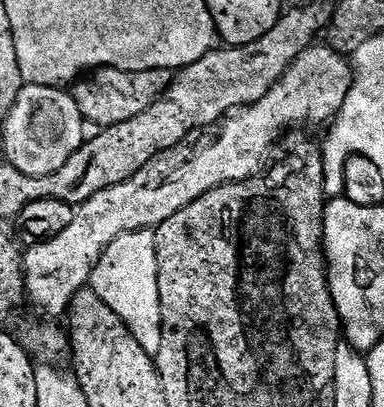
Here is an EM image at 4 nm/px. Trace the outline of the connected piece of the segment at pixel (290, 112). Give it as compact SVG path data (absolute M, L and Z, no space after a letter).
M325 42L314 43L313 47L303 50L285 76L279 78L279 82L275 82L259 102L238 108L226 116L217 140L211 141L194 160L187 161L170 180L148 188L140 184L140 179L134 178L107 190L99 190L95 198L83 202L74 211L71 226L67 226L63 234L34 243L30 247L33 249L23 256L28 303L46 312L49 315L46 317L64 317L77 291L90 283L93 268L103 250L107 250L115 238L128 232L155 230L203 194L224 184L236 184L239 180L258 175L266 167L269 151L288 128L309 123L328 125L340 114L352 85L353 65L342 53Z

